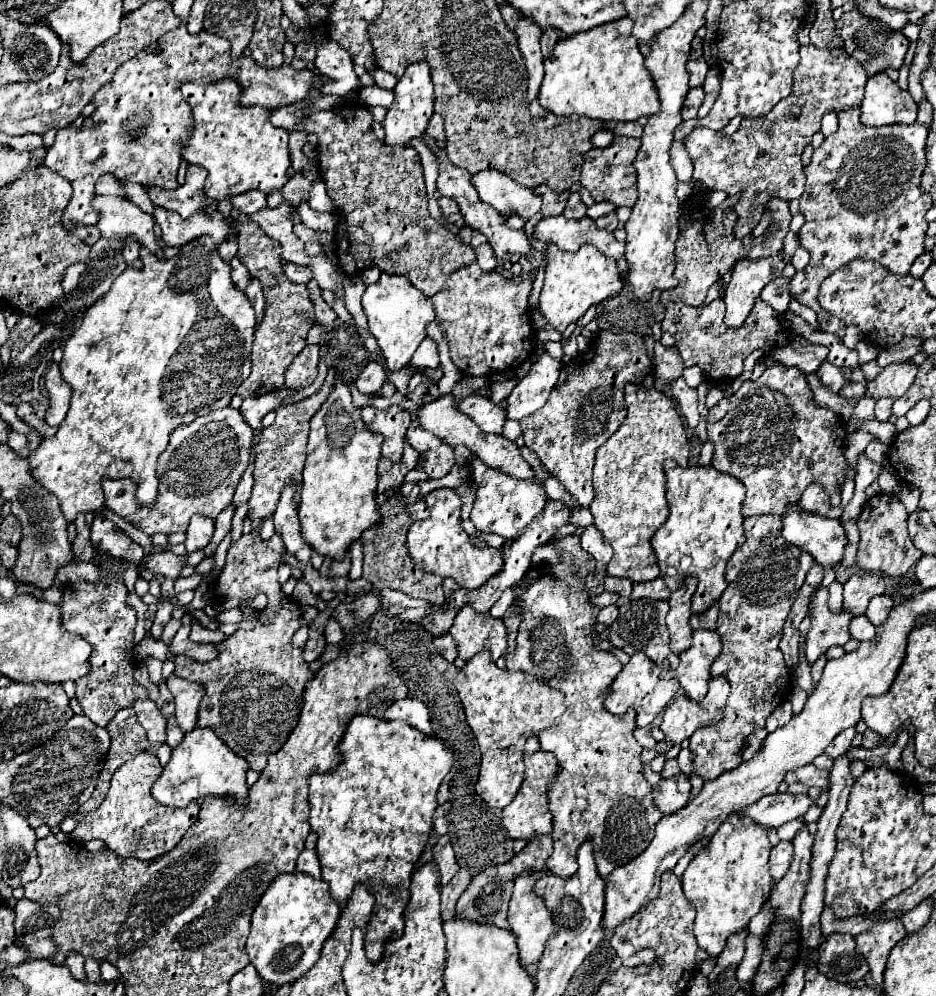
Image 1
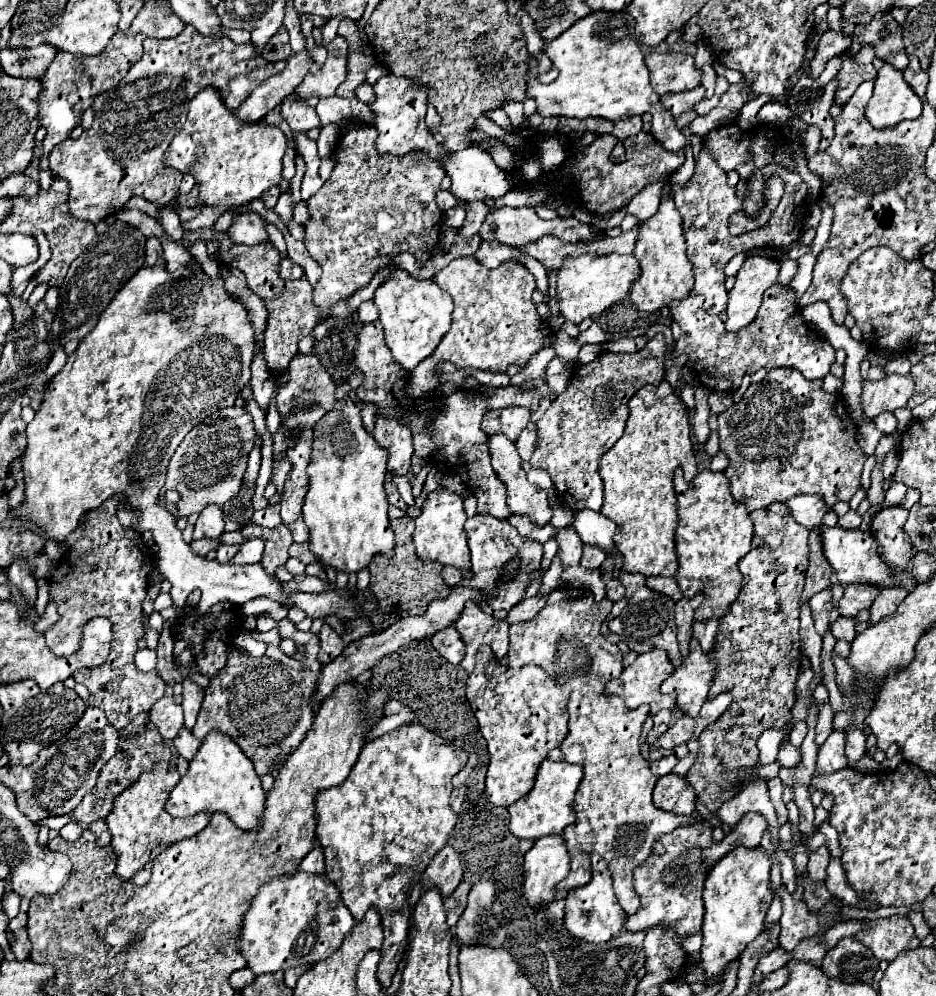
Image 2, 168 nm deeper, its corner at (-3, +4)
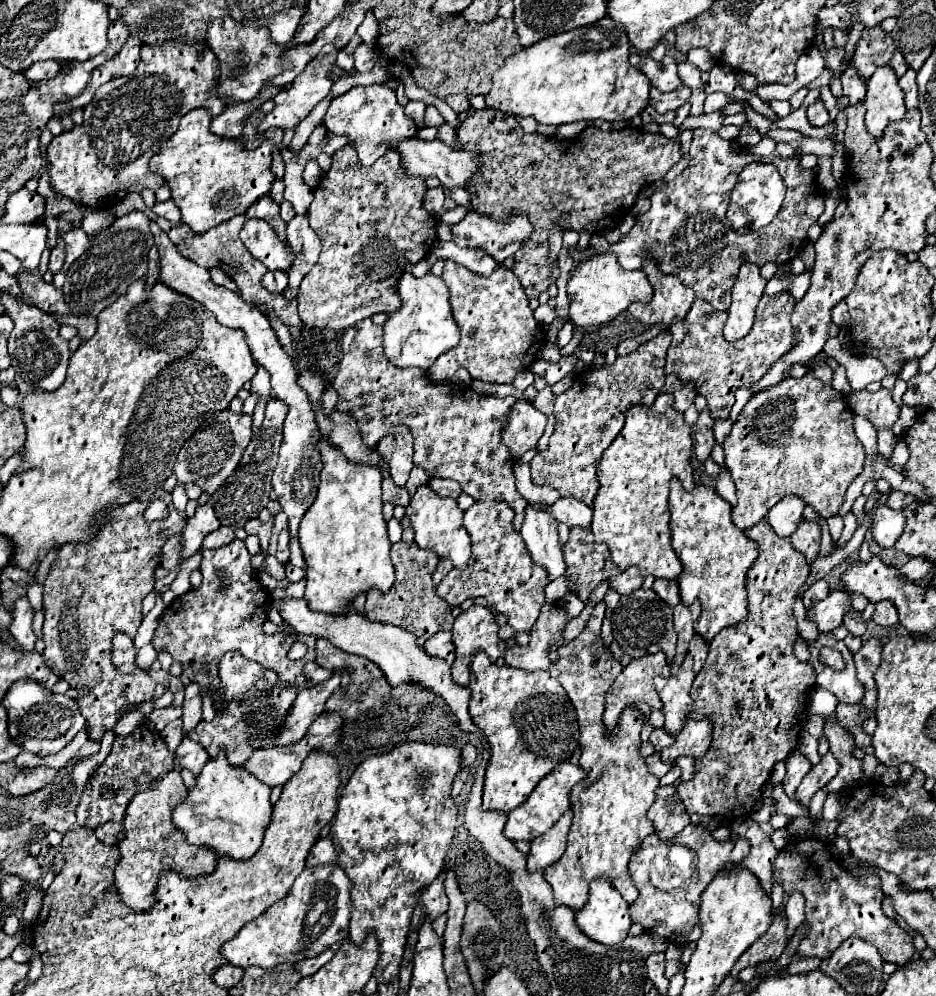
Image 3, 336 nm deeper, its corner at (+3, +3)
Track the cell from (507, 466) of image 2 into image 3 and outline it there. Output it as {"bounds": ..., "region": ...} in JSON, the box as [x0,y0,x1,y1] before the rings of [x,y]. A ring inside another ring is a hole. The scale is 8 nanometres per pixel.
{"bounds":[520,505,566,581],"region":[[[528,505],[524,509],[520,535],[532,555],[532,561],[548,571],[550,581],[554,581],[566,571],[556,529],[558,529],[558,521],[552,517],[548,507]]]}

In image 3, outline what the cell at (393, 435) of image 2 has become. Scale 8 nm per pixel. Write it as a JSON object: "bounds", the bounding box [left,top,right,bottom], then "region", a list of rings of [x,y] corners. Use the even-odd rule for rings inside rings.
{"bounds":[378,425,414,487],"region":[[[400,425],[394,433],[382,437],[378,443],[378,453],[388,461],[392,481],[396,485],[404,487],[404,483],[408,481],[410,469],[414,467],[414,463],[412,463],[414,449],[412,449],[410,431],[404,425]]]}

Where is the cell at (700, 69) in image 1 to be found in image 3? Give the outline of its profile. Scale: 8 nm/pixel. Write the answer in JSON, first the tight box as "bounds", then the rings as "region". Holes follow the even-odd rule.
{"bounds":[630,53,684,91],"region":[[[632,53],[630,63],[640,69],[658,91],[676,91],[684,85],[676,73],[678,63],[670,55],[666,55],[662,61],[654,61],[646,53]]]}

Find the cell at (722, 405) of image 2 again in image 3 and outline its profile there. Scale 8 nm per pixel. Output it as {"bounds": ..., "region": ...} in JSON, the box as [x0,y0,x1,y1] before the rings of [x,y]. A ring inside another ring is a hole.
{"bounds":[714,419,732,443],"region":[[[716,419],[714,421],[714,437],[716,437],[718,443],[724,441],[724,437],[726,437],[726,433],[728,433],[730,427],[732,427],[732,421],[730,419]]]}

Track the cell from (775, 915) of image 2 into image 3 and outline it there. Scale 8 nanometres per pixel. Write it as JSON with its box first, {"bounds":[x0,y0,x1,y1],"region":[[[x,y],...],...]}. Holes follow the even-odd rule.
{"bounds":[730,894,788,977],"region":[[[783,894],[782,907],[773,914],[772,925],[770,929],[756,941],[752,943],[736,961],[736,965],[730,971],[730,977],[736,977],[738,971],[742,971],[744,967],[752,967],[760,961],[776,961],[780,957],[780,953],[784,951],[788,939],[786,939],[786,919],[785,906],[788,901],[788,894]]]}

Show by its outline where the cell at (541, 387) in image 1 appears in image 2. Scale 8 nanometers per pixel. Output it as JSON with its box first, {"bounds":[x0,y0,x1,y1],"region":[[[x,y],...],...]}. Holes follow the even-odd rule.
{"bounds":[354,322,538,518],"region":[[[372,322],[362,326],[356,342],[354,352],[354,366],[358,372],[364,374],[364,380],[360,388],[356,390],[356,396],[364,404],[374,404],[378,410],[378,416],[396,418],[402,420],[408,428],[412,428],[414,434],[414,448],[418,458],[436,458],[444,462],[450,470],[454,470],[462,482],[474,492],[478,498],[478,512],[490,514],[496,518],[508,518],[510,510],[506,504],[506,488],[502,480],[498,480],[492,464],[490,464],[490,452],[488,452],[488,434],[482,432],[480,424],[488,410],[504,408],[504,406],[529,407],[532,404],[530,396],[538,396],[538,390],[520,392],[514,386],[508,388],[496,388],[492,396],[484,396],[478,390],[464,390],[458,388],[450,396],[430,396],[430,398],[410,398],[406,396],[406,384],[410,372],[404,370],[390,354],[384,336],[382,336],[382,324]]]}

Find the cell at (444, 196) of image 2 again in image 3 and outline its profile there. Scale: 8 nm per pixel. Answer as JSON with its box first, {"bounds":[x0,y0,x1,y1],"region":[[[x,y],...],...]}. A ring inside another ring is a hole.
{"bounds":[424,187,446,215],"region":[[[444,187],[428,189],[428,191],[426,191],[426,195],[424,195],[424,207],[426,207],[432,215],[436,215],[436,213],[440,213],[440,211],[442,211],[444,199],[446,199],[446,195],[444,195]]]}

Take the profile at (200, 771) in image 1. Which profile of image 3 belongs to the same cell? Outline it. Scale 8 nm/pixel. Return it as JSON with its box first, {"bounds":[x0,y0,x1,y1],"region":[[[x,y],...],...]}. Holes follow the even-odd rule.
{"bounds":[172,749,270,859],"region":[[[220,749],[196,775],[196,783],[188,789],[184,801],[174,807],[172,821],[186,835],[188,843],[212,847],[218,855],[248,859],[260,849],[270,815],[270,787],[256,781],[244,767],[228,765],[228,757],[224,749]]]}

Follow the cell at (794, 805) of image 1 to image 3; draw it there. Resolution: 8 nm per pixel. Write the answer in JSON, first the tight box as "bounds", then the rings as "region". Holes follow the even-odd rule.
{"bounds":[628,825,750,945],"region":[[[686,825],[686,829],[672,837],[672,841],[662,841],[656,833],[648,835],[628,863],[628,873],[634,881],[634,887],[640,891],[638,899],[630,905],[632,923],[666,937],[674,945],[688,945],[696,941],[702,933],[698,929],[702,891],[720,869],[726,869],[730,863],[740,863],[748,851],[750,841],[746,837],[720,843],[714,841],[702,825]]]}

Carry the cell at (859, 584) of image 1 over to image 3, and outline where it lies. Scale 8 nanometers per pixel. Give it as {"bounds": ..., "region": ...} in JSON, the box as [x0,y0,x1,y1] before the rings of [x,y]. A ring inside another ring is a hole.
{"bounds":[808,591,852,633],"region":[[[832,591],[826,599],[818,601],[808,611],[808,615],[816,621],[818,631],[828,633],[828,631],[832,631],[832,629],[836,629],[836,627],[842,625],[842,619],[844,619],[844,615],[850,609],[852,609],[850,593],[846,593],[846,591]]]}

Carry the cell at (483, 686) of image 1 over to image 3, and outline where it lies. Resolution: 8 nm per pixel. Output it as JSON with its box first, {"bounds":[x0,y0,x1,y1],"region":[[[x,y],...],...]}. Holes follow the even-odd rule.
{"bounds":[470,652,578,813],"region":[[[479,652],[473,657],[470,679],[470,717],[478,725],[478,729],[486,735],[490,745],[490,761],[484,773],[484,797],[482,807],[490,811],[510,813],[518,805],[522,805],[538,781],[552,771],[560,761],[568,761],[574,749],[578,747],[578,725],[576,713],[564,695],[558,679],[550,677],[548,671],[524,671],[512,669],[508,665],[498,665],[490,661],[485,652]]]}

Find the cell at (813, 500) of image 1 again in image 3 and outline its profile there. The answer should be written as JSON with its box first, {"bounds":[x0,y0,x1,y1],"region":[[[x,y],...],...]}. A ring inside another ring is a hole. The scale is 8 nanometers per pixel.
{"bounds":[766,495,806,537],"region":[[[788,495],[788,497],[782,497],[766,515],[766,521],[770,523],[770,527],[776,531],[776,535],[780,537],[788,537],[792,535],[800,521],[804,519],[802,511],[804,511],[806,503],[800,499],[800,497],[794,497],[794,495]]]}

